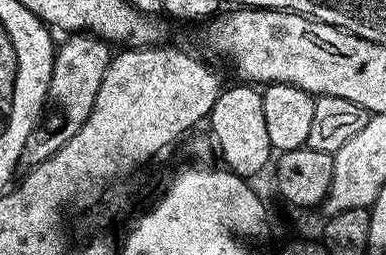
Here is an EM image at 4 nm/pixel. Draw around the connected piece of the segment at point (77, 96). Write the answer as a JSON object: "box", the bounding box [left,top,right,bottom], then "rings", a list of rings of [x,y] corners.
{"box":[20,32,112,170],"rings":[[[75,32],[65,37],[66,41],[57,45],[52,66],[50,89],[42,103],[42,115],[37,124],[24,138],[24,150],[20,161],[23,169],[29,170],[52,158],[64,142],[68,142],[84,126],[92,106],[96,106],[96,93],[100,91],[100,82],[108,74],[112,48],[102,37],[88,32]]]}

